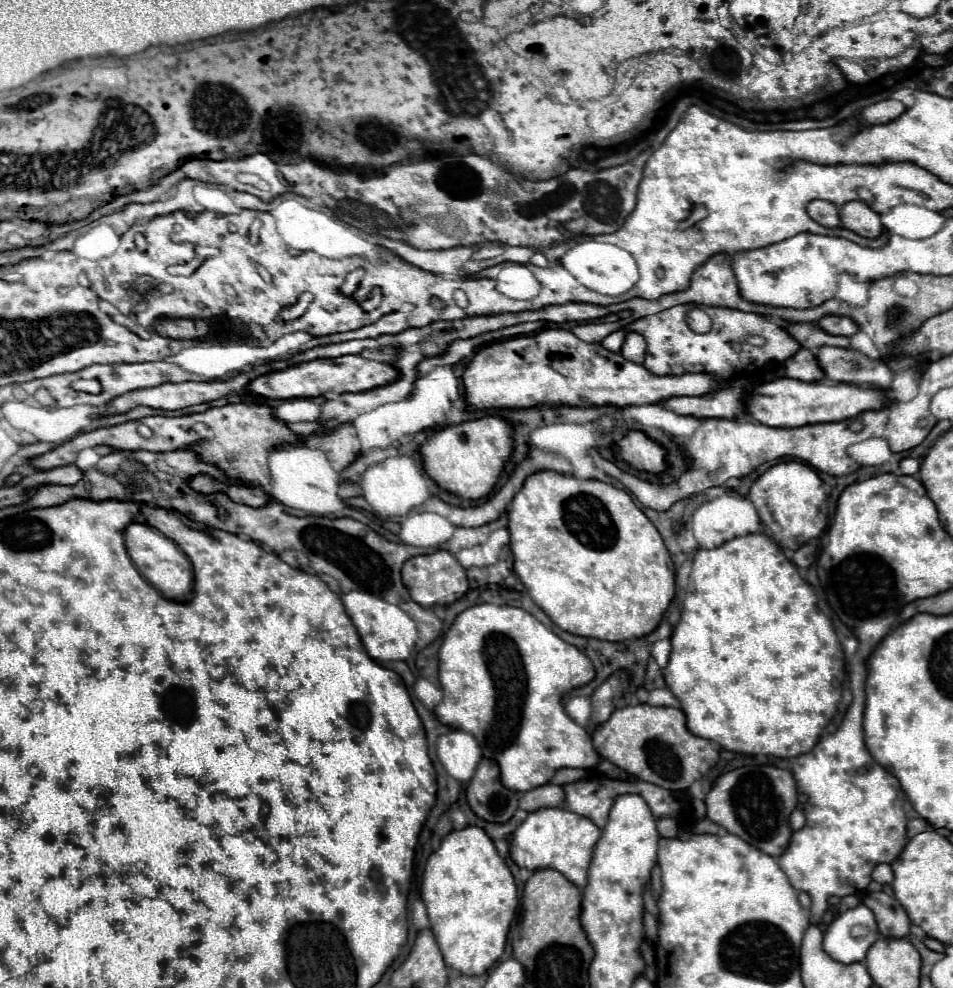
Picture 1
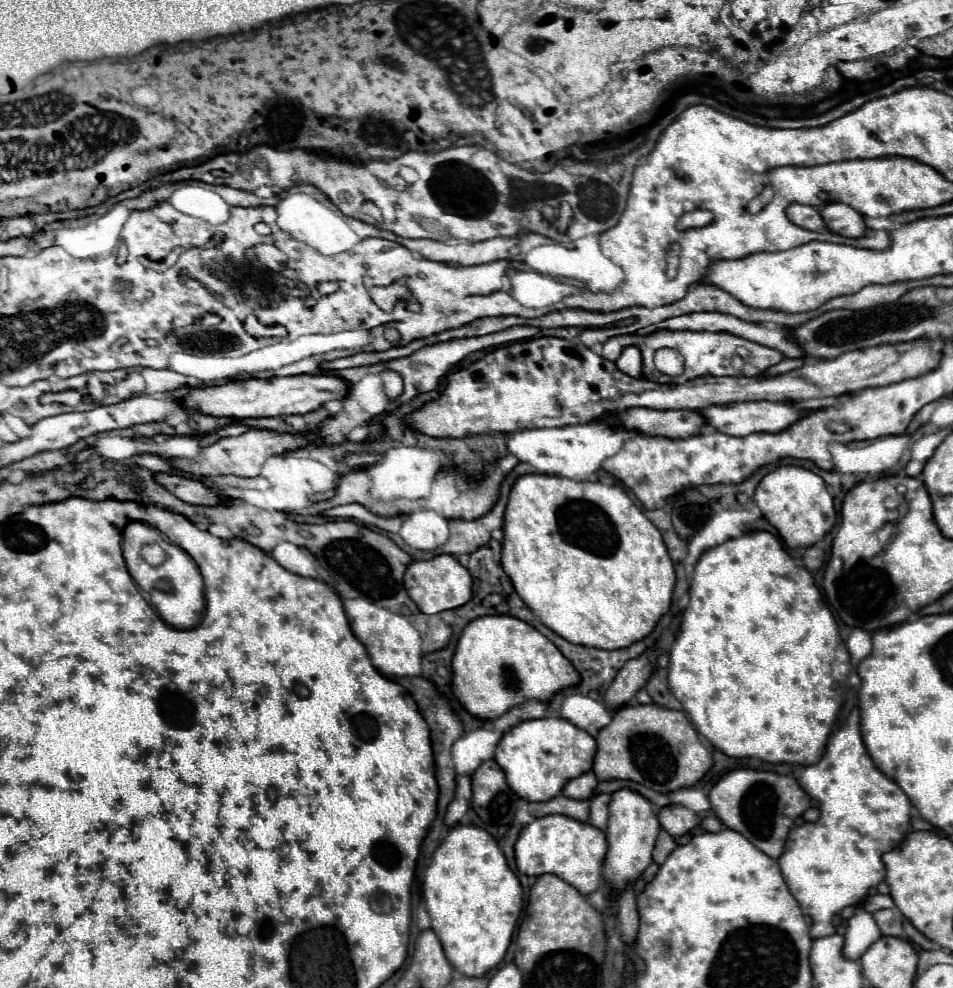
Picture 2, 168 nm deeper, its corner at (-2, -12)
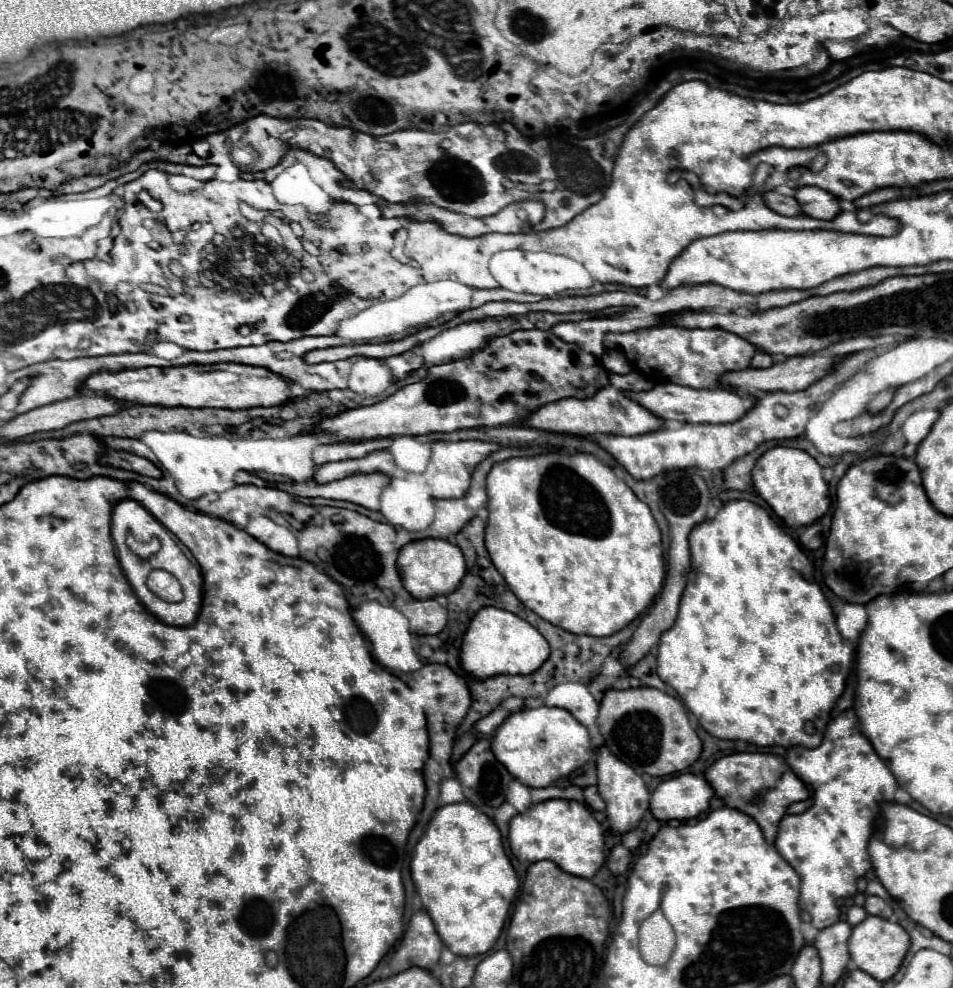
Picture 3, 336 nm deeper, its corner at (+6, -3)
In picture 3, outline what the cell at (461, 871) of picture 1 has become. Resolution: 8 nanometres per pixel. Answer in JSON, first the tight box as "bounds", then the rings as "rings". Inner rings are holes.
{"bounds":[411,803,519,957],"rings":[[[451,803],[435,811],[427,831],[415,845],[411,877],[425,911],[431,915],[435,929],[439,931],[439,937],[457,957],[483,955],[495,945],[519,889],[519,879],[509,857],[505,855],[497,825],[469,803]]]}

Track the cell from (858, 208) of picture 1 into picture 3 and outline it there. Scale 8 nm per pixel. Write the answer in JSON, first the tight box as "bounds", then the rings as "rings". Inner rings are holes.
{"bounds":[795,187,841,219],"rings":[[[799,187],[795,193],[801,209],[805,215],[815,219],[835,219],[841,213],[841,205],[837,197],[821,187]]]}

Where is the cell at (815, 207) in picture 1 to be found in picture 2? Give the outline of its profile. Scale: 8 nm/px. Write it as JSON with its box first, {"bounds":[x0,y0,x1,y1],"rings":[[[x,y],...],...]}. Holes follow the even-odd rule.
{"bounds":[787,204,825,230],"rings":[[[789,204],[787,206],[787,216],[793,224],[801,226],[801,228],[807,228],[807,230],[823,230],[825,224],[823,224],[823,218],[819,216],[819,210],[813,208],[813,206],[805,206],[805,204]]]}

